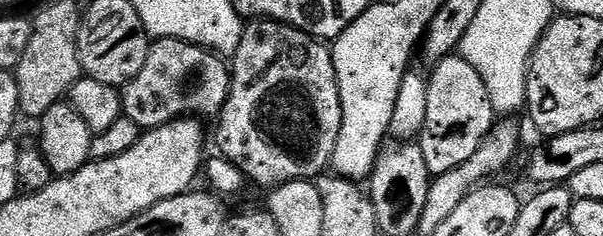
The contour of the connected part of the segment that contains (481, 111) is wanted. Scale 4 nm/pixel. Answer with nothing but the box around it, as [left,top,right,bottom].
[419,55,495,177]

